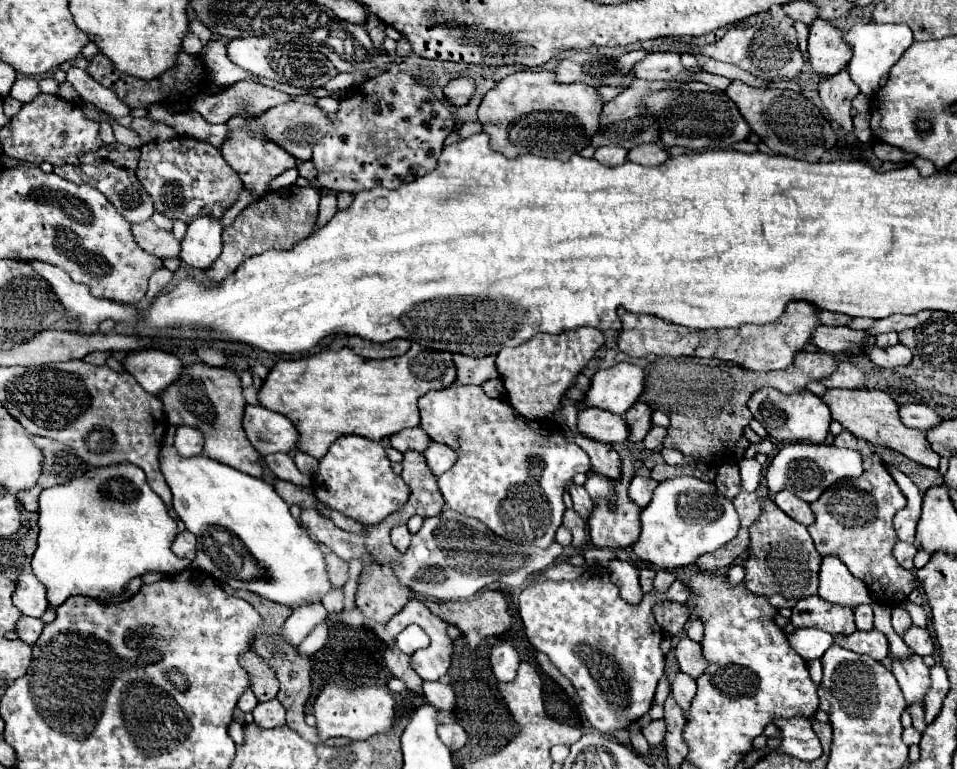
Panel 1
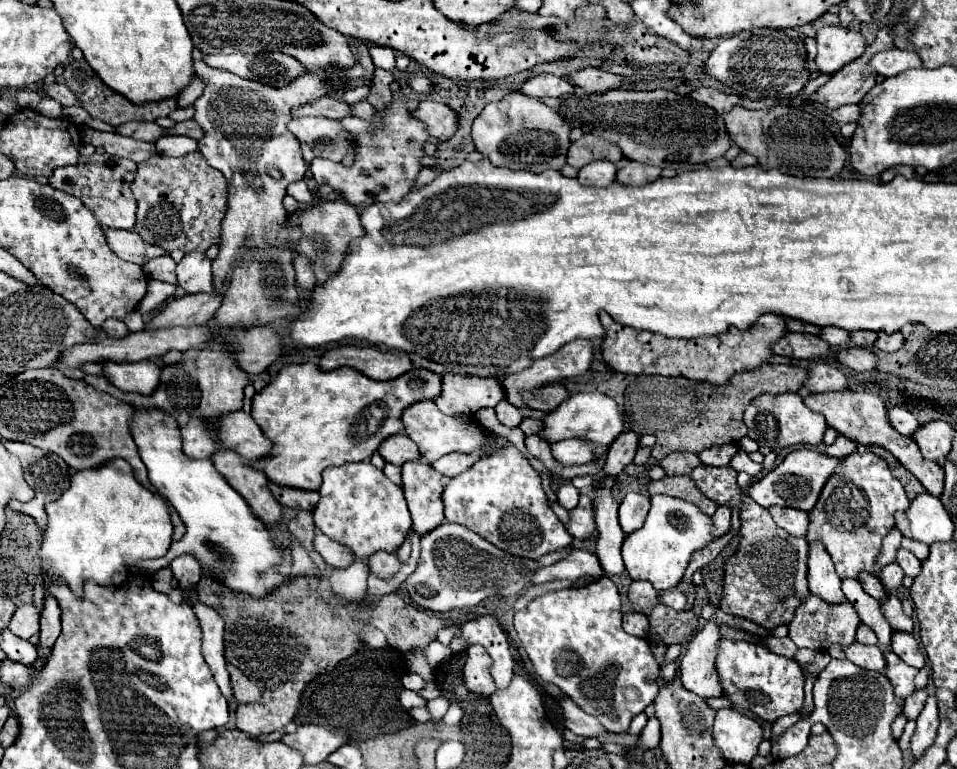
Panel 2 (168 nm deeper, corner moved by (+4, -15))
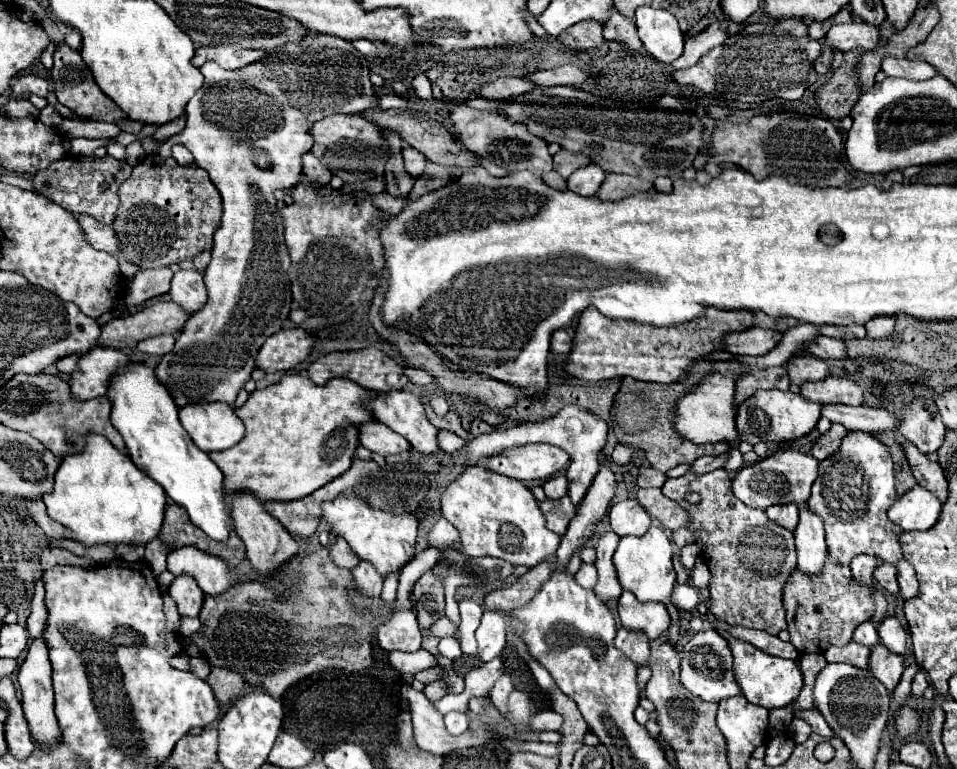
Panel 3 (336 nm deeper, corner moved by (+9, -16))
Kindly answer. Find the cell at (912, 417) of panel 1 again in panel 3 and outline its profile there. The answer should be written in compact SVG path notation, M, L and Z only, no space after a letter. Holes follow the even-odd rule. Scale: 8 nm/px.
M822 404L822 416L830 422L840 422L848 430L860 430L870 434L880 434L892 430L898 424L898 418L886 410L864 408L864 406L846 406L846 404Z

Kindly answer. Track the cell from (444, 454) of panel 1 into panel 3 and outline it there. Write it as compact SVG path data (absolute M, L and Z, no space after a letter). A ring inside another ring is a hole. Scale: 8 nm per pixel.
M566 406L562 408L554 418L544 420L544 422L536 422L536 424L520 424L508 430L496 430L490 434L482 434L478 438L474 438L472 442L468 442L462 450L454 452L454 460L456 462L484 462L486 458L498 454L504 448L512 448L512 446L524 446L524 444L534 444L534 442L546 442L546 444L554 444L558 448L562 448L564 452L568 452L571 458L571 464L566 469L568 479L568 496L572 500L572 504L578 508L580 502L584 500L588 488L592 486L594 476L598 474L600 466L598 466L598 454L602 450L602 446L606 444L606 434L608 434L608 426L602 418L590 414L588 410L580 408L580 406Z

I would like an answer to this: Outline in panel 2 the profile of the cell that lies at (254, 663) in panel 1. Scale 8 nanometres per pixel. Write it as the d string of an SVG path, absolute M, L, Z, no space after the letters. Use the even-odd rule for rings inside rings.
M227 665L227 671L231 675L231 685L233 685L233 691L235 691L235 699L237 703L259 703L259 697L261 697L261 691L259 687L249 681L243 671L239 671L235 665Z

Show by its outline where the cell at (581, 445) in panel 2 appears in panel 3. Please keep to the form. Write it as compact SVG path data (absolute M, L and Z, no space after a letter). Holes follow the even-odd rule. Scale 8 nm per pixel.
M550 444L508 448L484 462L490 472L516 480L546 480L568 466L568 454Z

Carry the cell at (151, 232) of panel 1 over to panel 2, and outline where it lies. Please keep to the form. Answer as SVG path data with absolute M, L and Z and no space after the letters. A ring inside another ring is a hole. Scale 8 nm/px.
M105 227L105 235L109 241L111 251L125 261L145 265L145 243L137 231L123 231L123 229L109 229Z

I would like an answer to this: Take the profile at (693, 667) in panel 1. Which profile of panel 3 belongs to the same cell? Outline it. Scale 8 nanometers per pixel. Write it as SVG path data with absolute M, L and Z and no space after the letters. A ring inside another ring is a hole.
M704 630L690 638L682 652L682 684L698 698L708 702L720 702L724 698L732 698L742 694L734 674L732 674L732 652L726 642L716 630Z

